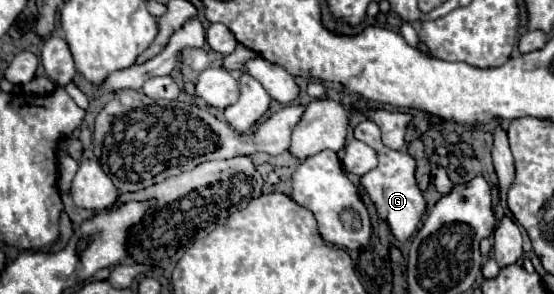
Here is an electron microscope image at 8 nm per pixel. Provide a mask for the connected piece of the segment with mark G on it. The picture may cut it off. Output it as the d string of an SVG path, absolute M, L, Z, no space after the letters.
M361 121L355 127L355 139L363 141L371 149L375 149L377 159L379 159L379 165L375 169L361 175L363 189L367 191L371 203L375 205L379 219L383 219L389 225L393 237L397 241L407 241L417 231L417 225L425 213L425 199L423 199L423 193L419 191L417 179L415 179L417 161L405 151L395 151L395 149L385 147L381 143L381 131L373 121Z

